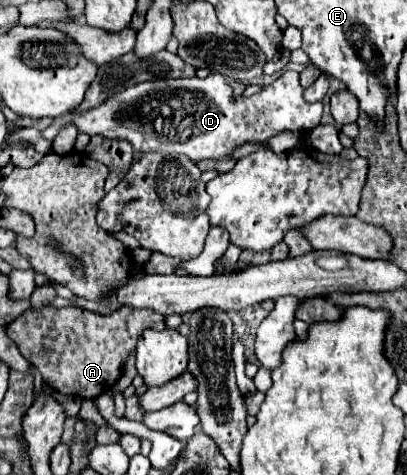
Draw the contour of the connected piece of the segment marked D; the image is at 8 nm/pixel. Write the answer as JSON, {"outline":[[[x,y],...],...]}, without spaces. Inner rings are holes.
{"outline":[[[283,72],[277,76],[271,84],[263,86],[263,90],[255,96],[249,98],[237,98],[235,102],[231,100],[229,94],[229,84],[223,76],[219,74],[209,74],[207,78],[177,78],[177,80],[149,80],[143,84],[135,84],[131,88],[125,88],[123,92],[117,92],[103,104],[81,110],[75,114],[65,114],[61,118],[55,118],[53,124],[45,130],[41,130],[41,136],[45,140],[53,140],[59,130],[65,124],[75,124],[79,132],[89,134],[89,136],[105,136],[109,140],[127,140],[135,148],[135,152],[163,152],[163,154],[185,154],[193,162],[211,158],[211,160],[229,160],[231,150],[237,146],[251,142],[251,140],[267,140],[283,130],[293,130],[293,132],[307,132],[315,126],[319,126],[323,114],[323,102],[307,102],[303,98],[303,86],[299,84],[297,72]]]}

